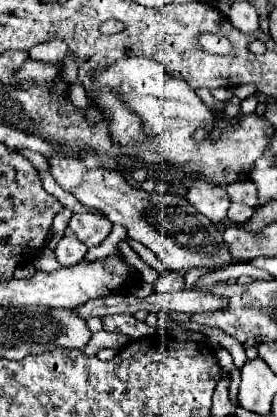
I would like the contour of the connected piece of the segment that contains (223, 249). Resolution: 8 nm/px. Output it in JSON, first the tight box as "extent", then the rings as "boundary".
{"extent":[49,154,241,272],"boundary":[[[73,154],[55,156],[49,162],[51,174],[61,188],[77,196],[81,204],[103,210],[109,222],[125,226],[127,236],[147,246],[163,262],[167,270],[189,272],[191,268],[223,268],[241,262],[231,256],[219,226],[207,220],[205,216],[197,214],[197,210],[185,198],[159,196],[149,194],[145,190],[137,190],[129,186],[119,172],[105,172],[101,168],[87,170],[85,164],[81,164],[81,158]]]}

